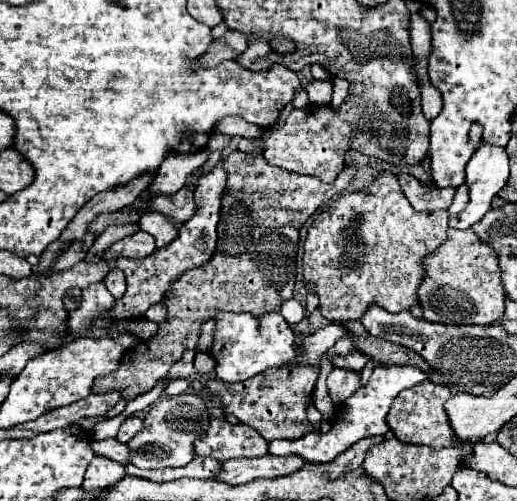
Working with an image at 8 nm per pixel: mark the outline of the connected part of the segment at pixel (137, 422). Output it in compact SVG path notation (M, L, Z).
M128 417L128 419L122 421L122 425L120 425L118 435L116 435L116 441L126 443L126 441L130 441L140 429L142 429L142 419L138 419L138 417Z

